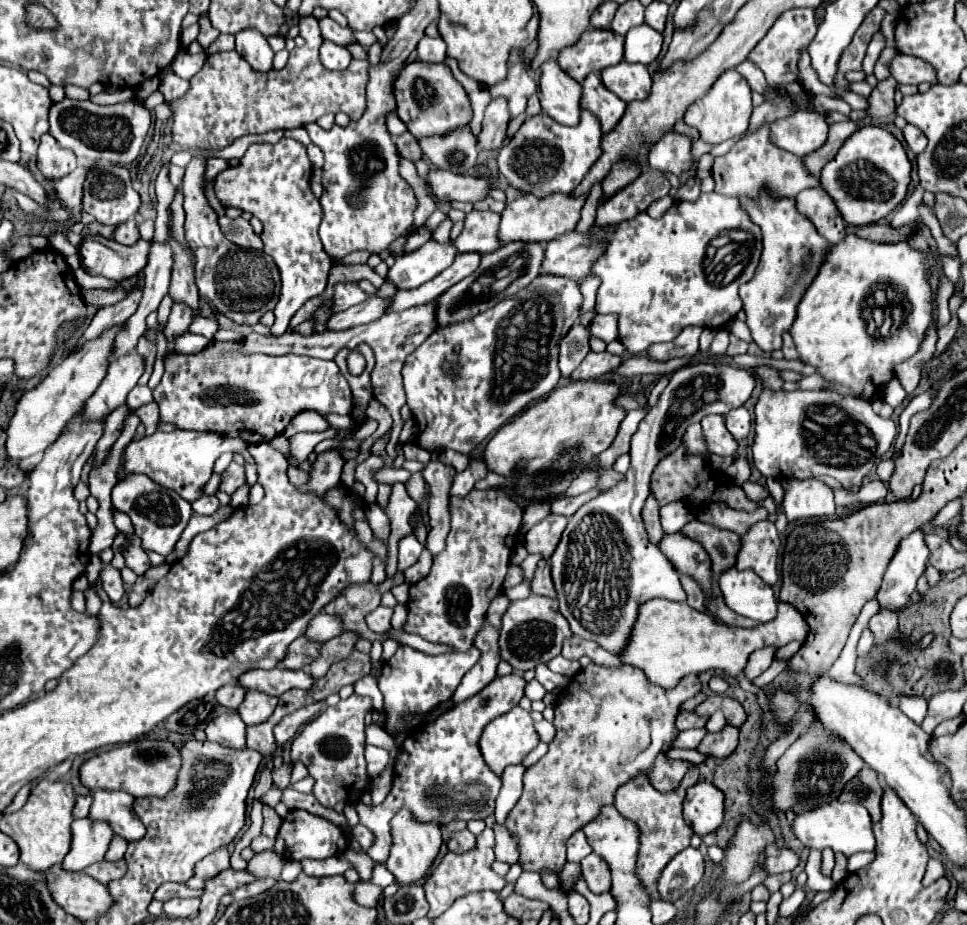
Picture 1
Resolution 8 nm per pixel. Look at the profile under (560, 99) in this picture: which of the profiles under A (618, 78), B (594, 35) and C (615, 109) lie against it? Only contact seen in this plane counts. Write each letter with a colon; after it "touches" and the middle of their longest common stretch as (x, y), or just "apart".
A: apart
B: touches (565, 71)
C: touches (580, 96)

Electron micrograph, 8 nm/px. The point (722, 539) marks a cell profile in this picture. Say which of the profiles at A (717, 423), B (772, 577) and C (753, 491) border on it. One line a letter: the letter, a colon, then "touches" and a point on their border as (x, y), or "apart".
A: apart
B: touches (739, 549)
C: apart

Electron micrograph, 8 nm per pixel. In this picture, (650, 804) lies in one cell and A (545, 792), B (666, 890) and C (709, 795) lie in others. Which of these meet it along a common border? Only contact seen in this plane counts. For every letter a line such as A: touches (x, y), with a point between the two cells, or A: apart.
A: touches (651, 784)
B: touches (667, 863)
C: touches (682, 808)

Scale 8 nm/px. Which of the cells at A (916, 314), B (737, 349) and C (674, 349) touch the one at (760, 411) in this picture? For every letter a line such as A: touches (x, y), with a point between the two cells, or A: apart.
A: touches (847, 394)
B: apart
C: apart

